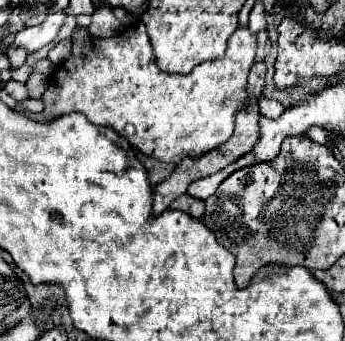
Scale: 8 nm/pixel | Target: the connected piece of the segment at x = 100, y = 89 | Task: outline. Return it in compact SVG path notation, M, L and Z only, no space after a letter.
M137 20L127 30L111 38L89 36L81 42L73 42L73 56L63 62L61 68L57 66L43 94L43 114L47 118L55 118L59 114L81 112L91 124L113 128L117 134L127 138L133 148L167 164L179 164L179 160L187 154L199 158L227 142L233 134L235 112L245 106L247 100L247 74L255 60L255 44L257 40L249 32L249 28L237 28L235 34L229 38L229 46L223 58L205 62L205 66L199 64L189 74L167 74L159 70L145 26L141 20Z

